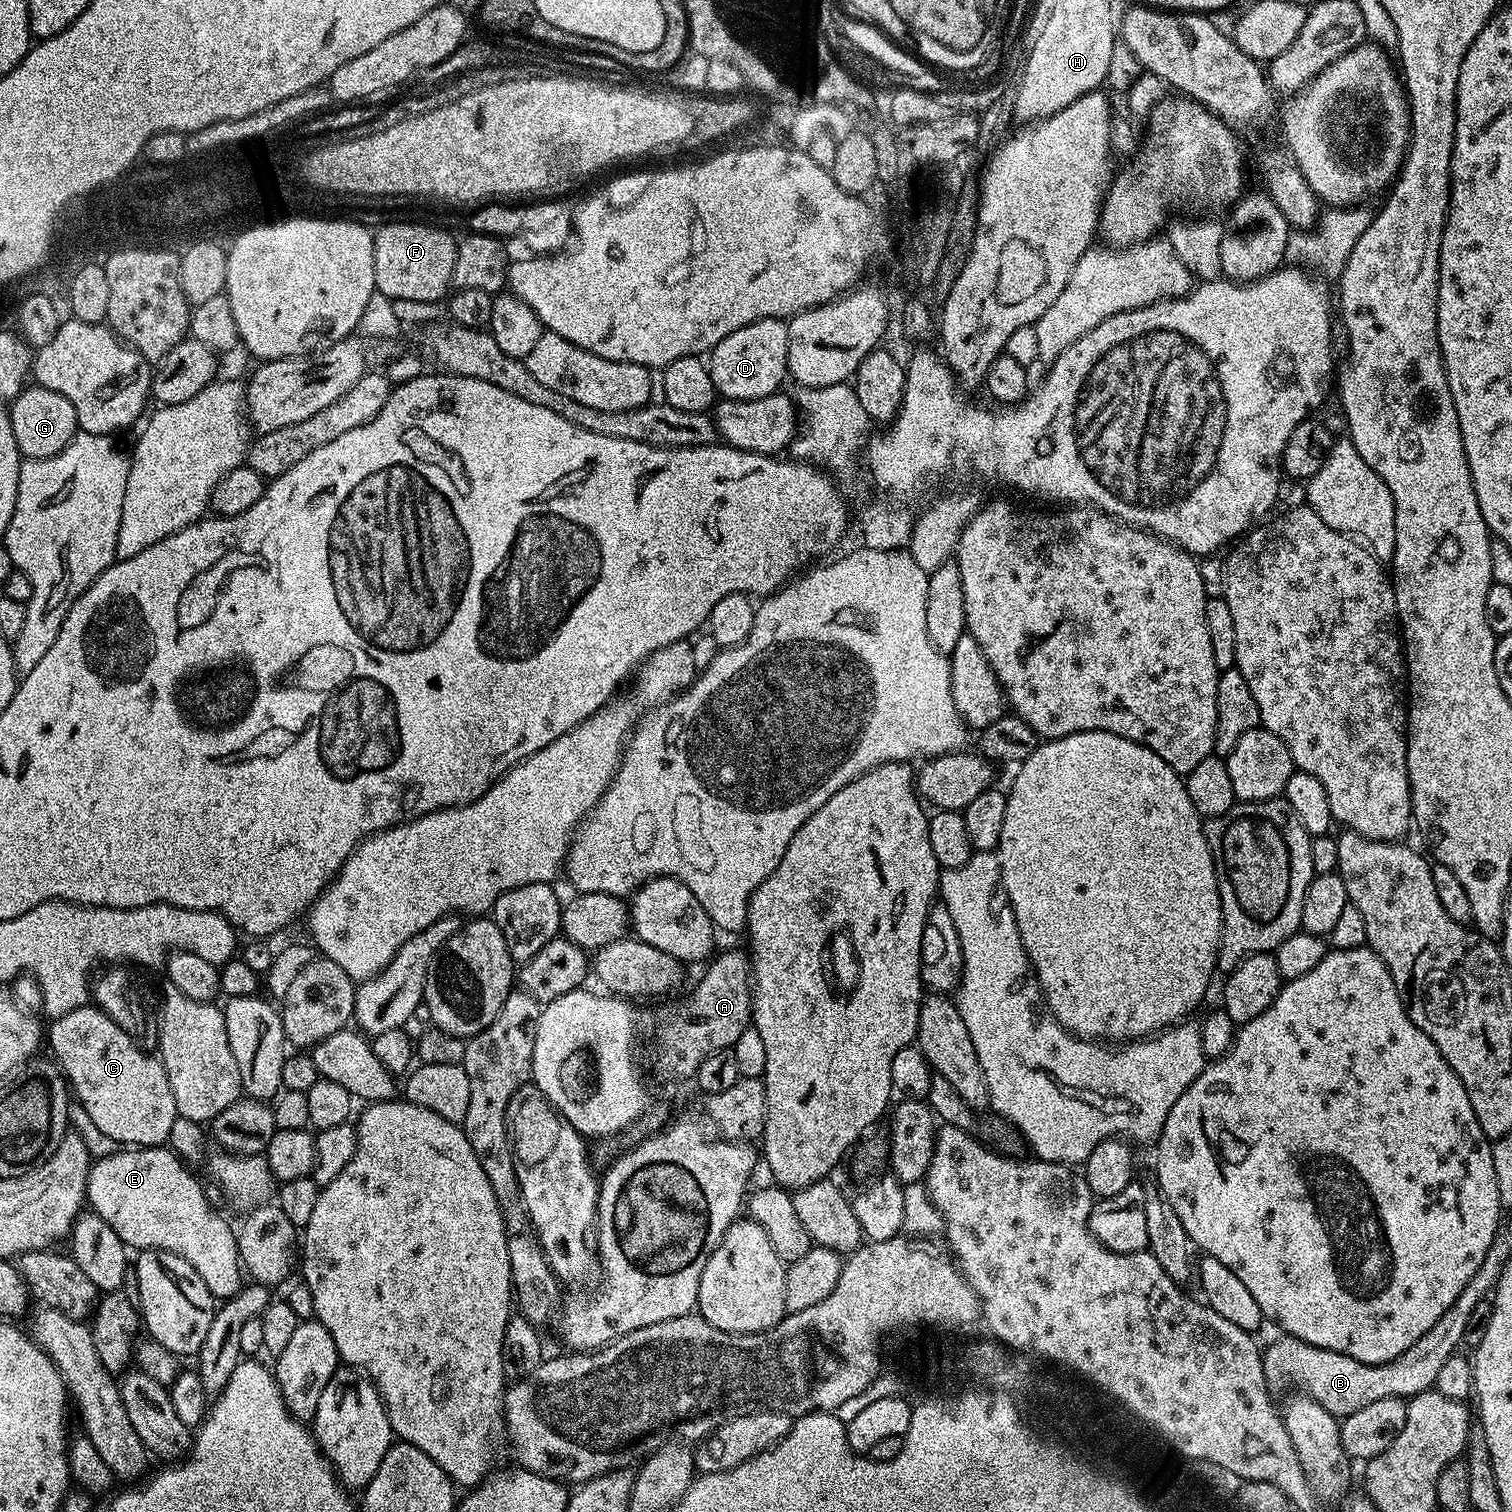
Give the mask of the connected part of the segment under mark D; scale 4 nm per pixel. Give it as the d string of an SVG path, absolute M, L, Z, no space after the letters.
M784 320L750 322L722 338L707 353L708 373L725 400L757 400L775 396L788 376L788 325Z

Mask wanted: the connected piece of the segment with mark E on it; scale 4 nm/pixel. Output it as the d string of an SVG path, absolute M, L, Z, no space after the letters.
M140 1146L102 1157L88 1170L87 1203L132 1250L176 1252L198 1270L210 1294L223 1302L242 1287L237 1233L212 1209L202 1185L175 1152L164 1146Z

